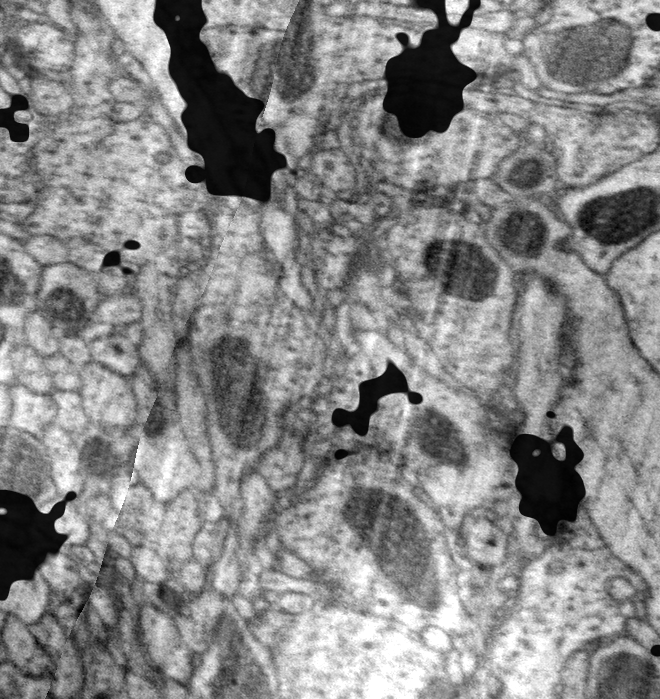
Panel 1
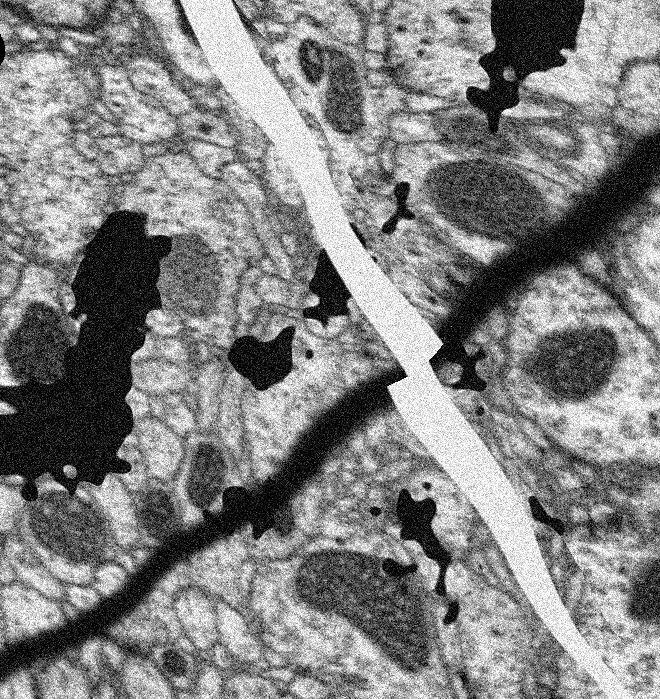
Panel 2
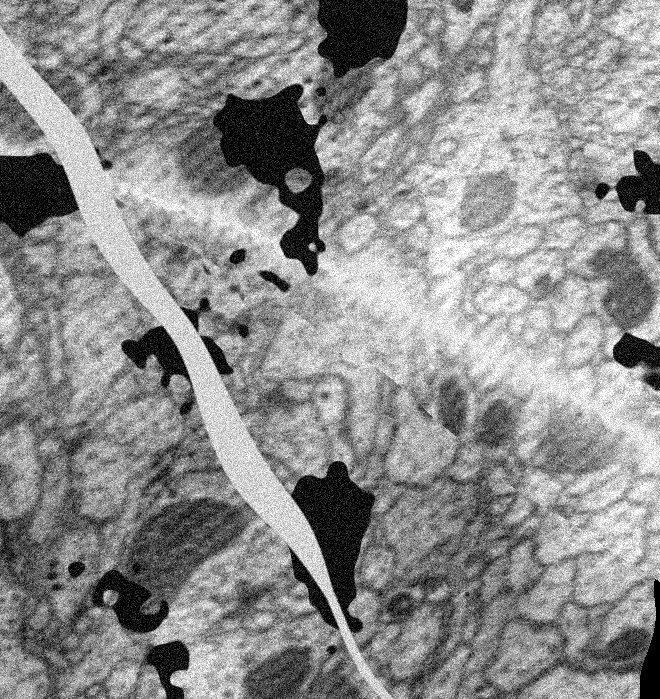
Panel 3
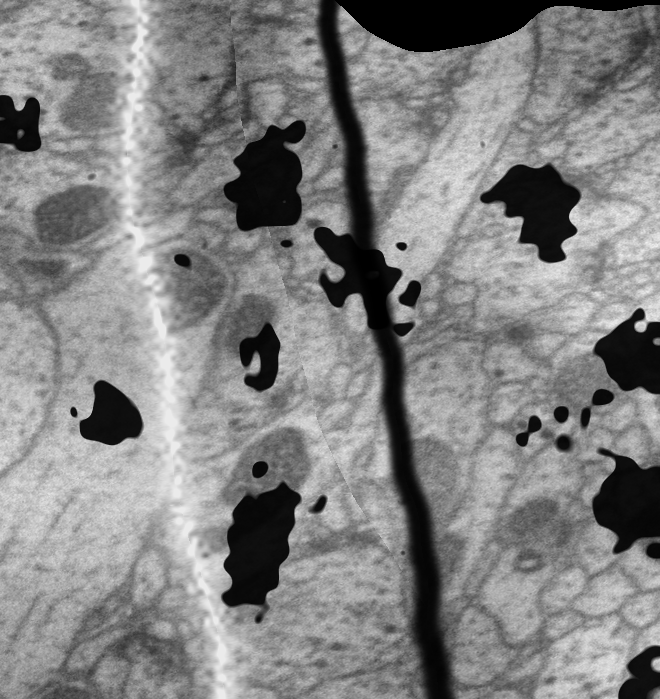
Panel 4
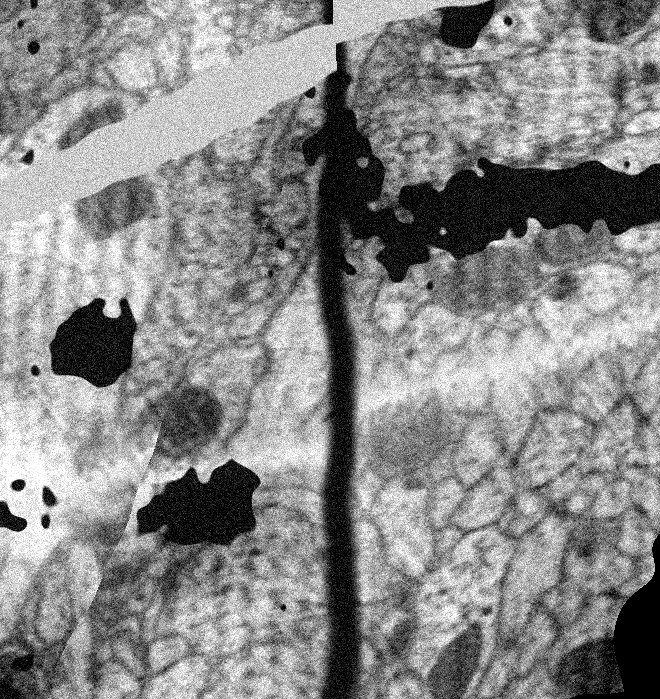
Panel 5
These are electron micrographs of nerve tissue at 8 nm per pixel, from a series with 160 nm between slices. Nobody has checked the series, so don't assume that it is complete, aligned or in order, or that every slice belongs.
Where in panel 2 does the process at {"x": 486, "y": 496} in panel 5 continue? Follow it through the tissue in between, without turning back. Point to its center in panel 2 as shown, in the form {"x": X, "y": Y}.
{"x": 111, "y": 581}

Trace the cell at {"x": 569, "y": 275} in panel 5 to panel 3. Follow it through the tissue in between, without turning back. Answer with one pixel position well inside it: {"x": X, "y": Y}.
{"x": 642, "y": 301}

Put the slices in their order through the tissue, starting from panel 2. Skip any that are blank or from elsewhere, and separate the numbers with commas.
2, 3, 1, 4, 5

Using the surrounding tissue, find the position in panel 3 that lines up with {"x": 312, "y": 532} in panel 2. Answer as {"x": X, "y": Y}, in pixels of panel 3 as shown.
{"x": 274, "y": 455}

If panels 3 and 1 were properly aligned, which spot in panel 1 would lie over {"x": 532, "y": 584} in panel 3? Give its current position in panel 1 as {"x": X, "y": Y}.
{"x": 35, "y": 622}

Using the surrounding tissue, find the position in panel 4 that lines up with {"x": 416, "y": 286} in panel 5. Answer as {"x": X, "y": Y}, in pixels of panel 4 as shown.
{"x": 523, "y": 391}

